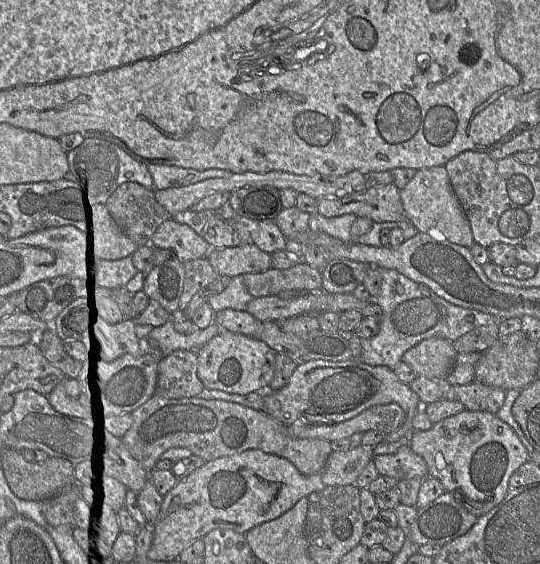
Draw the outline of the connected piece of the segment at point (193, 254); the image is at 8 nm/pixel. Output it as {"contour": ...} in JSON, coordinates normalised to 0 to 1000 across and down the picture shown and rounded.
{"contour":[[[319,387],[304,392],[280,422],[280,434],[319,443],[337,465],[380,457],[393,441],[389,433],[354,402]]]}

